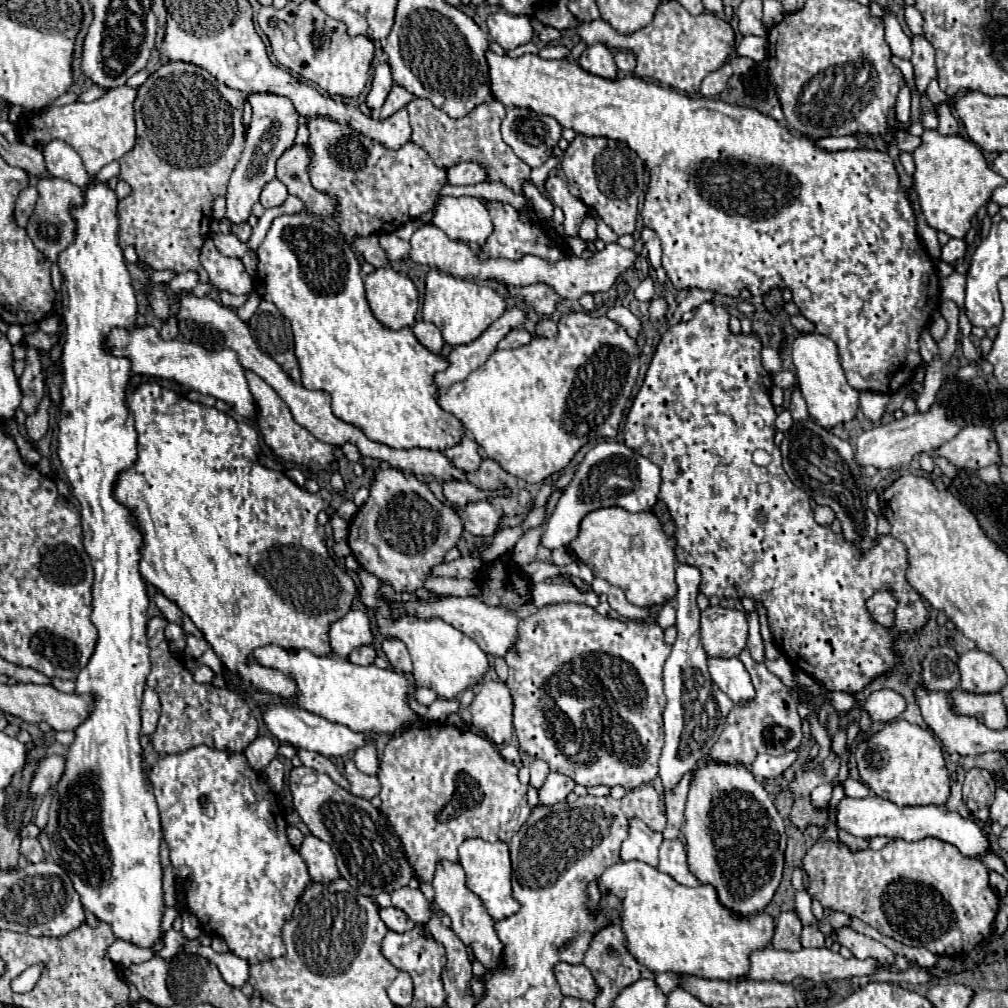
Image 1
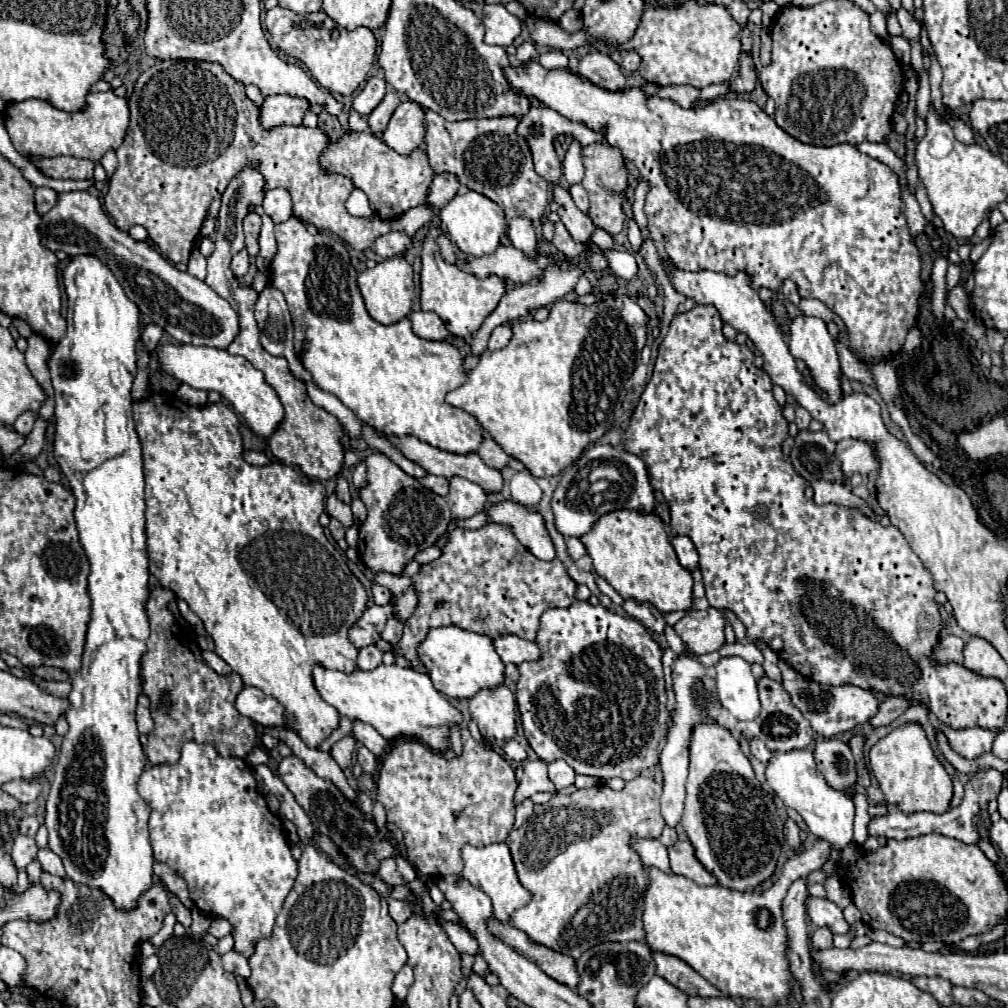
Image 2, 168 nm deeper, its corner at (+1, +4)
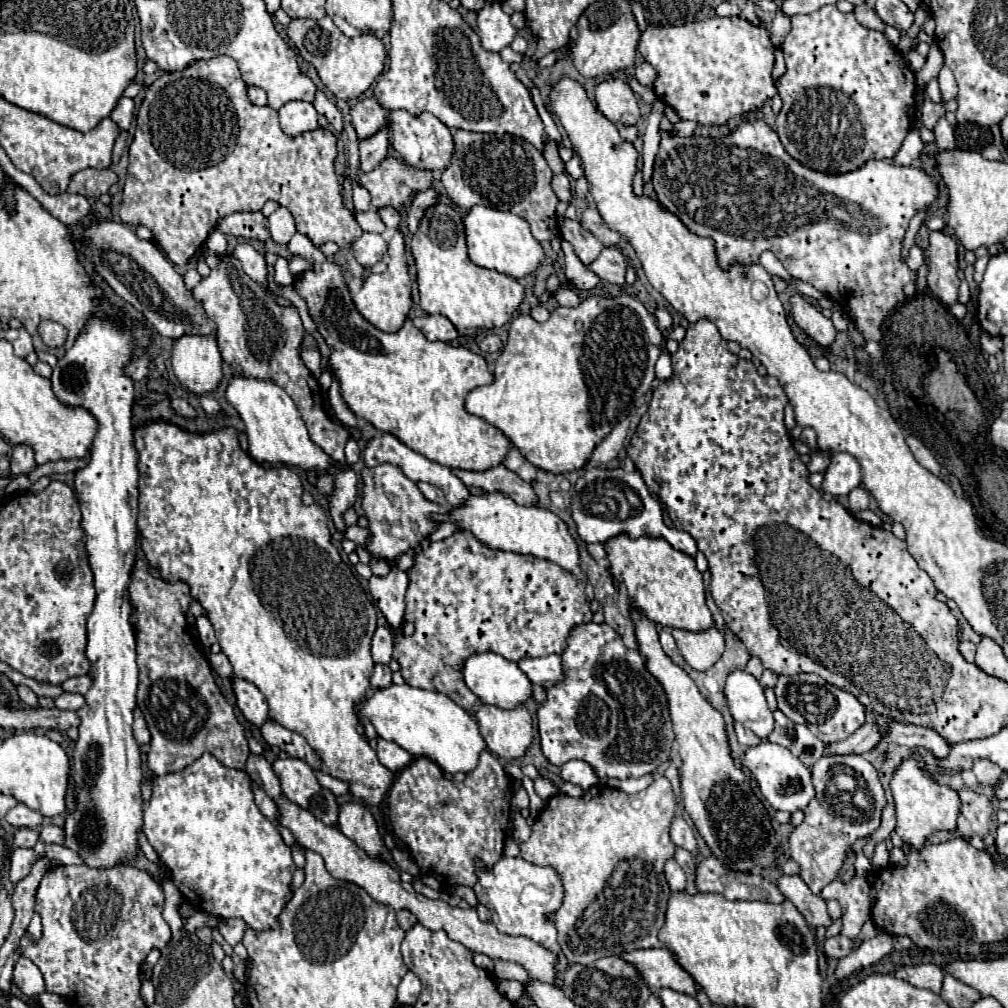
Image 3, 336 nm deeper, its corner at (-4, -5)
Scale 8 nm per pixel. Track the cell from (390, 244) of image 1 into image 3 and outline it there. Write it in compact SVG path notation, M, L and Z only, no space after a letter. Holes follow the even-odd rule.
M353 179L353 209L355 213L365 213L369 209L369 191L357 185L355 179Z

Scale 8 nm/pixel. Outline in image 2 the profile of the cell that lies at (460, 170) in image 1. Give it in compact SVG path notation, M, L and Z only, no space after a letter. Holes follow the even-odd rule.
M438 174L432 180L432 186L428 188L428 206L432 206L436 212L440 212L454 196L458 188L458 178L452 174Z

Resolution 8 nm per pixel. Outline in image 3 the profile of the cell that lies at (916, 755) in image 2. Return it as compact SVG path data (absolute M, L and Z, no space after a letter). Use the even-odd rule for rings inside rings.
M913 753L911 757L903 759L889 783L897 809L895 833L913 849L921 849L925 837L935 829L955 829L955 821L961 809L961 799L957 791L949 785L937 783L931 775L927 775L927 771L923 771L921 767L921 761L923 757L919 753Z

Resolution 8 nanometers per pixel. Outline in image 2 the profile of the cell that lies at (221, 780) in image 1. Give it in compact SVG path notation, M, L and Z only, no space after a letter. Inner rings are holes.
M186 742L184 748L182 748L182 756L180 756L178 762L174 762L174 764L158 764L158 766L152 766L152 768L148 768L148 770L142 772L142 776L138 780L138 794L144 798L144 802L150 808L150 820L148 820L148 824L150 824L150 842L152 842L154 858L158 862L168 864L172 870L176 870L184 878L184 882L188 886L188 892L190 892L190 900L200 910L204 910L206 916L210 916L210 918L226 918L234 926L234 932L232 932L232 936L234 936L234 950L238 950L240 954L244 954L246 958L250 958L252 952L254 952L254 944L260 938L268 938L272 934L274 920L280 914L282 904L284 904L288 892L292 890L296 874L298 874L296 872L296 860L292 858L288 840L286 840L286 836L282 832L282 818L276 816L276 814L272 814L268 810L264 796L256 788L256 780L254 780L250 764L246 760L242 760L242 758L222 758L214 750L214 746L210 746L210 744Z

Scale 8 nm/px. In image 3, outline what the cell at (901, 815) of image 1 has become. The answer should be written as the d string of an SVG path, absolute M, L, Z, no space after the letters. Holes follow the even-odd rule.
M765 741L757 747L747 749L747 753L743 755L743 765L747 765L749 771L755 775L763 797L777 811L787 811L787 813L803 811L809 805L809 801L815 797L815 787L811 783L809 767L805 763L801 763L801 759L797 759L789 749L785 749L781 745Z

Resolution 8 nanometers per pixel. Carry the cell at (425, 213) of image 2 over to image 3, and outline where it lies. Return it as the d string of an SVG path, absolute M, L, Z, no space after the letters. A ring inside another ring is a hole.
M401 229L395 231L395 235L389 241L389 257L391 261L387 263L387 271L381 275L369 275L357 295L353 295L355 307L361 311L361 315L373 323L377 329L385 333L395 333L403 327L407 313L413 305L411 299L411 277L407 269L407 247L405 247L405 233Z

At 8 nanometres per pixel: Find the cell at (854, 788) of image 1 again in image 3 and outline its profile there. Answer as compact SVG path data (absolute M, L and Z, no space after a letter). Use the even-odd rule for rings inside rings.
M862 852L856 854L854 868L856 875L863 878L867 878L873 870L870 860Z

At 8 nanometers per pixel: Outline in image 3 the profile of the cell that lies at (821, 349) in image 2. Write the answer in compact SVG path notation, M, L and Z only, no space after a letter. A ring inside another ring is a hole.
M793 295L791 297L791 307L793 307L793 319L795 323L821 347L821 349L829 349L835 343L837 331L831 323L831 319L823 317L821 311L807 303L805 297L801 295Z

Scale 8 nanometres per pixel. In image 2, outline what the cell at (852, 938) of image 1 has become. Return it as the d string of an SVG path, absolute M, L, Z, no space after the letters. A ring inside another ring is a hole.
M808 896L806 910L808 910L808 916L814 926L828 926L832 930L832 934L842 934L842 932L850 930L848 922L842 916L842 910L828 898Z

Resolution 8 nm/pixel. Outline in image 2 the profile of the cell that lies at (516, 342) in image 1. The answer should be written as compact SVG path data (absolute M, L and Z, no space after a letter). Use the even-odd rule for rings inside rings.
M500 324L492 330L490 338L488 338L488 350L500 350L500 348L506 348L508 342L512 338L512 328L510 324Z

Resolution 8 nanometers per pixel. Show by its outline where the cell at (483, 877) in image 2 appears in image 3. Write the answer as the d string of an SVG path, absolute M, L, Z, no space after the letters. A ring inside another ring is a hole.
M503 855L491 867L483 867L481 863L477 863L477 883L473 891L477 895L477 901L483 903L493 913L493 923L501 933L529 937L559 955L557 971L565 971L569 967L557 943L557 929L553 927L553 923L545 919L547 913L557 911L563 899L561 881L557 879L557 873L551 867L537 867L531 863L525 863L521 857ZM527 889L529 889L529 895L525 893Z

